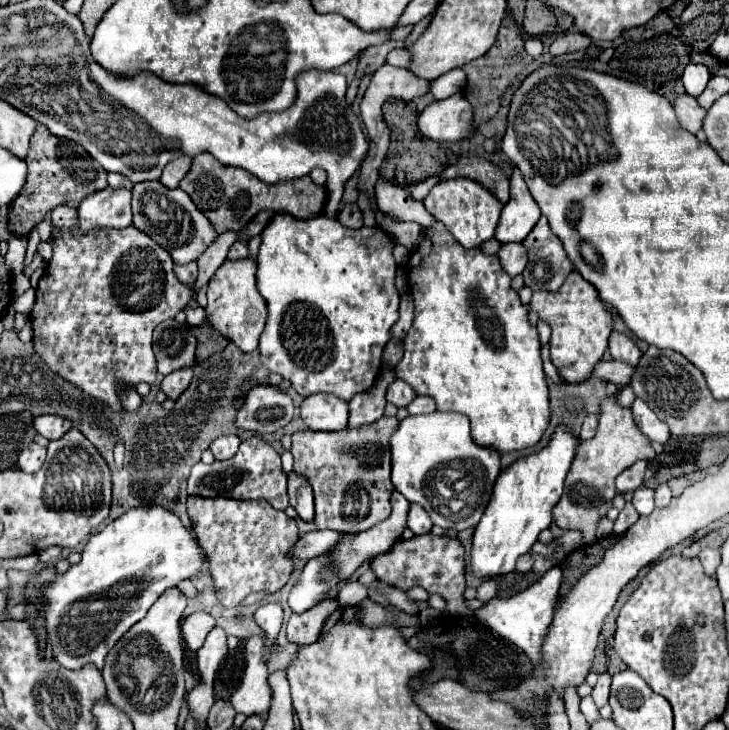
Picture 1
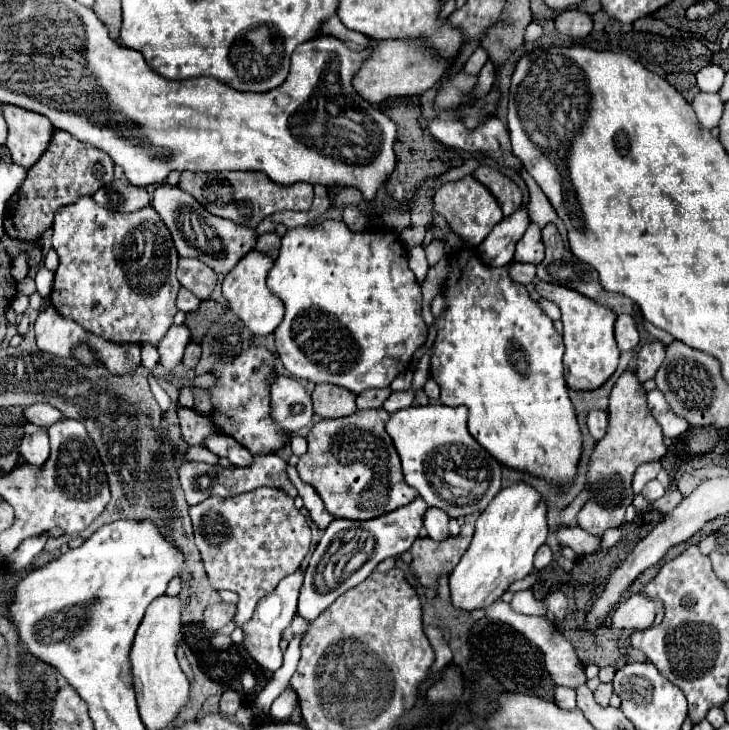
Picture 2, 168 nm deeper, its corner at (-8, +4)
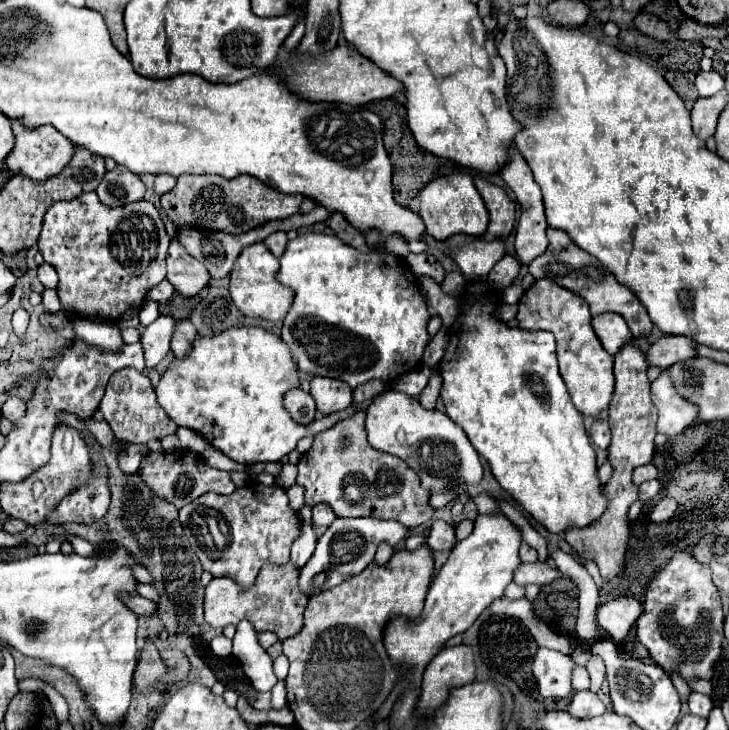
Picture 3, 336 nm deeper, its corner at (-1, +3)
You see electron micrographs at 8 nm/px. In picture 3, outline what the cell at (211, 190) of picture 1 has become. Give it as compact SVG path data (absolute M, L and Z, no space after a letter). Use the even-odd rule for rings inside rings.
M249 174L235 178L223 176L179 176L177 186L161 196L161 206L173 224L189 224L201 230L223 230L241 234L269 220L283 220L299 212L303 204L301 194L281 194Z

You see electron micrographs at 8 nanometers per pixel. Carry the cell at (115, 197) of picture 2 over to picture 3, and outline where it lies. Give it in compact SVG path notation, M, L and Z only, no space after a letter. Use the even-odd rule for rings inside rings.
M117 166L115 170L107 172L95 190L99 200L107 204L109 208L139 202L145 196L145 186L139 180L139 176L131 174L127 168Z

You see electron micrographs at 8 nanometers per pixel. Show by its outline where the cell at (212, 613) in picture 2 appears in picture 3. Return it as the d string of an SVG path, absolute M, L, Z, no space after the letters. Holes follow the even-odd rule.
M287 562L285 566L275 566L275 564L263 566L253 588L249 590L241 590L233 580L225 576L213 578L205 588L205 602L203 602L205 622L213 628L225 628L229 624L237 626L239 620L243 618L251 618L259 632L271 630L279 634L279 640L295 636L303 626L303 610L309 600L305 594L299 592L297 576L299 570L291 562Z

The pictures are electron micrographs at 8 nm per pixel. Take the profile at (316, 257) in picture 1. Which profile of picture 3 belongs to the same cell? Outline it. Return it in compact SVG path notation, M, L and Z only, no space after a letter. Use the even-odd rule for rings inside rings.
M307 232L287 242L277 280L295 292L293 304L283 320L281 340L291 350L295 366L311 376L343 380L351 388L369 380L395 382L403 372L421 364L421 354L429 342L429 312L417 288L417 278L405 260L387 250L367 254L343 244L337 236Z

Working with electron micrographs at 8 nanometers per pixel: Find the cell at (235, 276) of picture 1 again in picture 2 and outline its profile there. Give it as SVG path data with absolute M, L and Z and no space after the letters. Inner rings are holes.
M250 251L250 255L242 257L238 261L238 267L234 267L234 271L230 271L230 275L226 275L222 283L224 297L230 303L232 311L244 321L244 325L254 335L262 335L262 337L272 333L282 323L282 317L284 317L284 303L266 285L266 277L272 265L274 261L268 255L260 251Z

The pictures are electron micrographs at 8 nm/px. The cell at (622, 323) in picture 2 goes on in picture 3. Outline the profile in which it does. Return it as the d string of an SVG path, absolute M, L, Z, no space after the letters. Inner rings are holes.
M599 314L593 318L593 328L603 344L603 348L615 356L625 344L631 342L631 332L627 328L627 322L619 314Z

